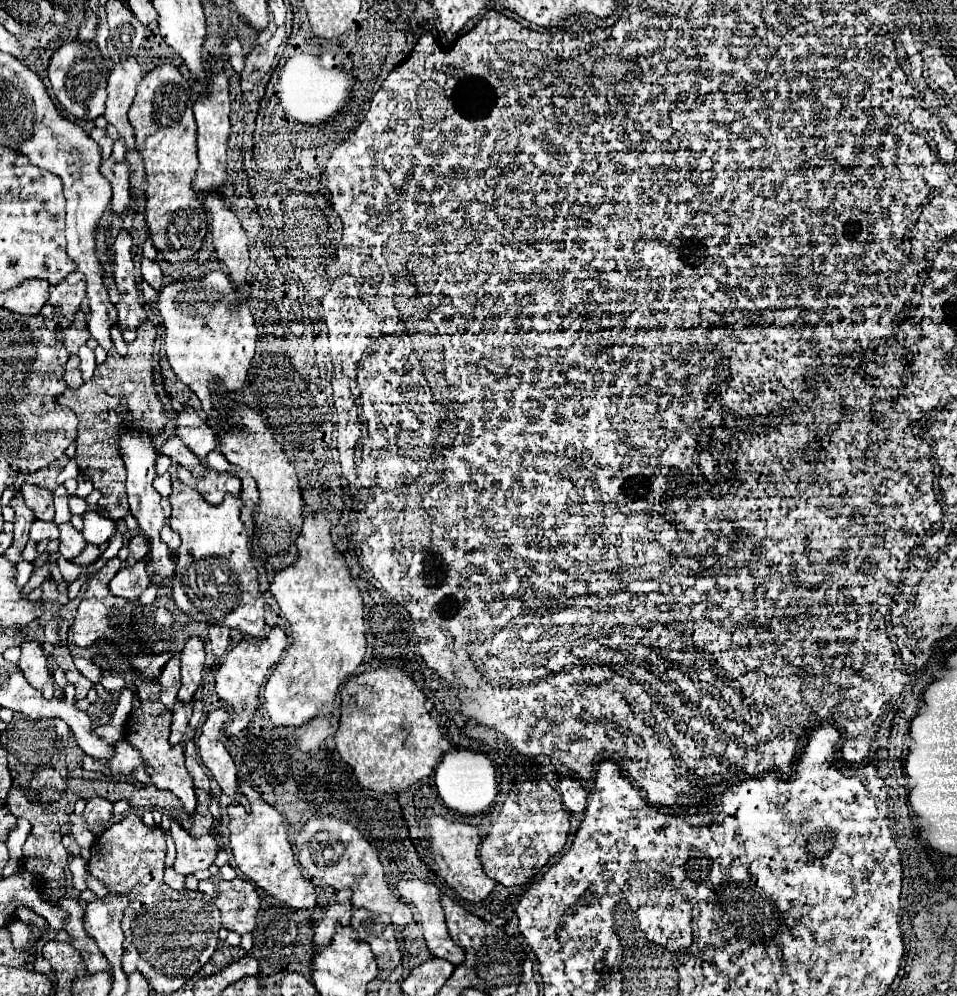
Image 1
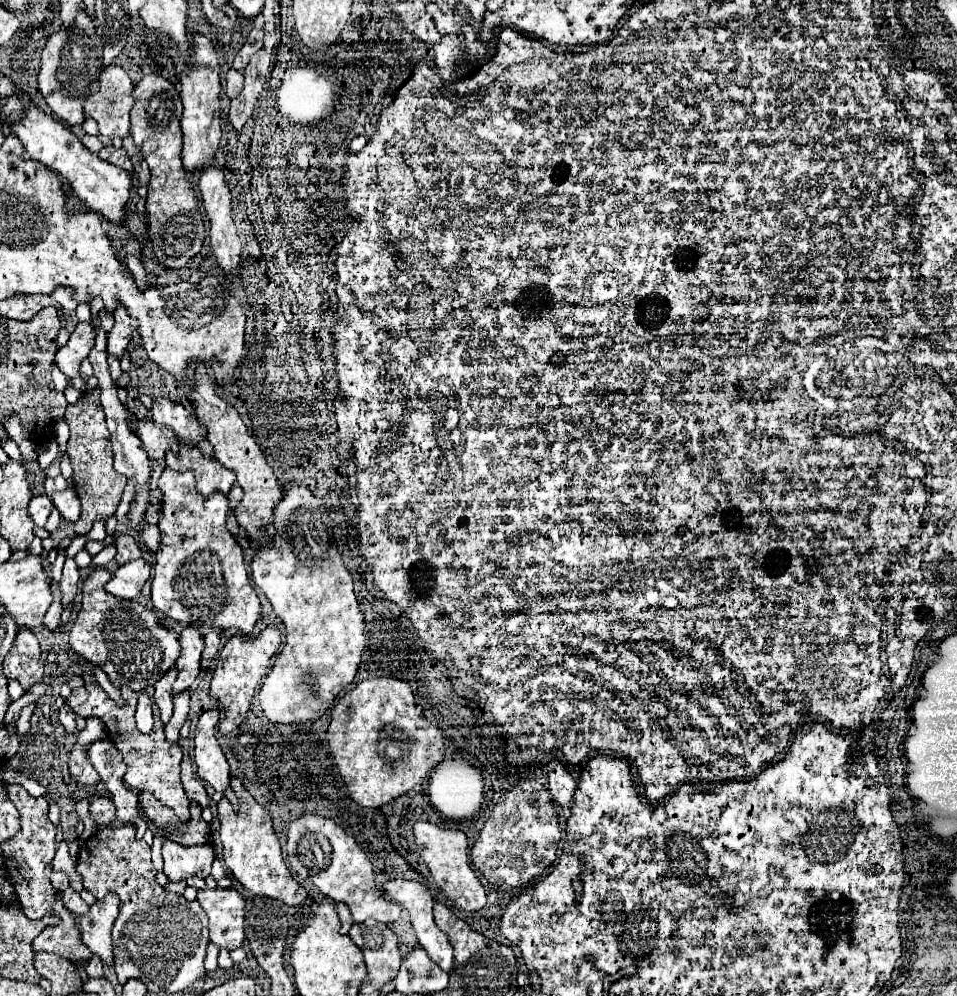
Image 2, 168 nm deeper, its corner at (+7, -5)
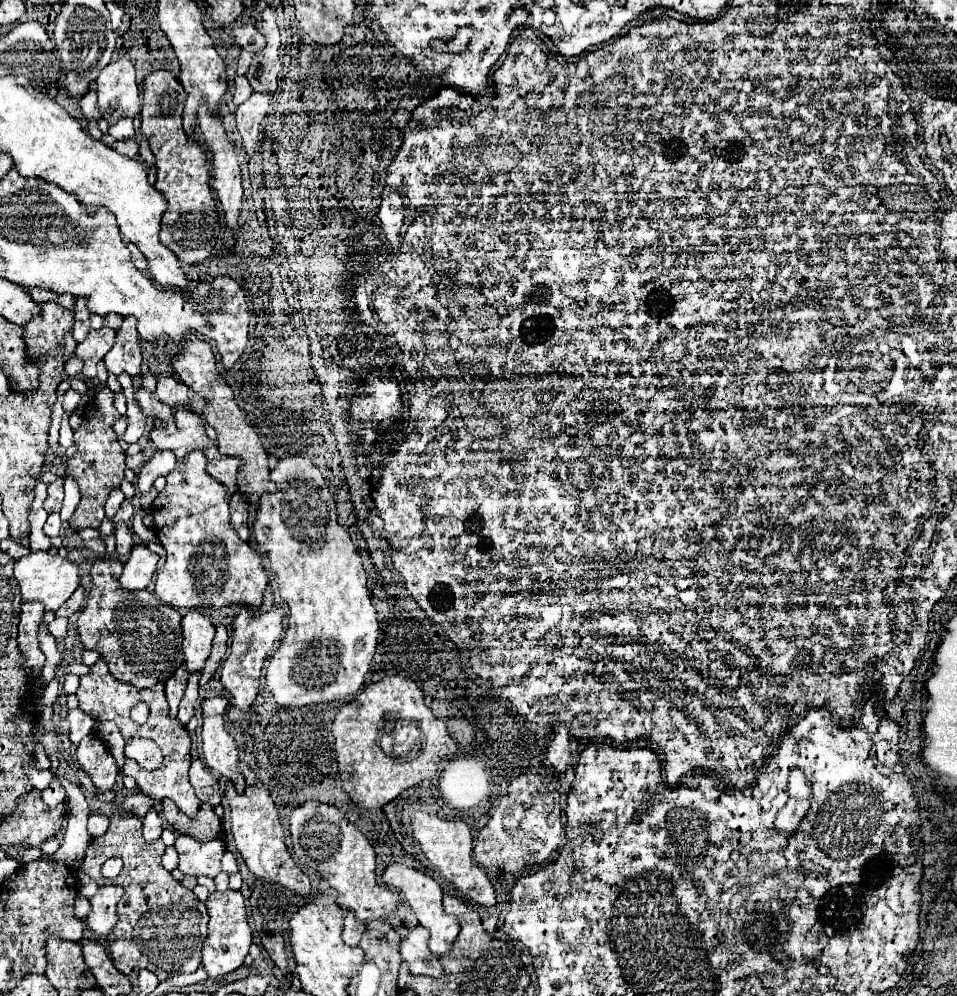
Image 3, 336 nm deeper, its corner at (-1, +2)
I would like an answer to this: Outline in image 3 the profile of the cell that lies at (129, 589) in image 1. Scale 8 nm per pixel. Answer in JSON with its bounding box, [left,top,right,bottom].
[119,545,159,589]

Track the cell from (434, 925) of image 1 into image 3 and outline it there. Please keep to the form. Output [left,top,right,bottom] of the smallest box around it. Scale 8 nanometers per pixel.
[383,863,459,955]

